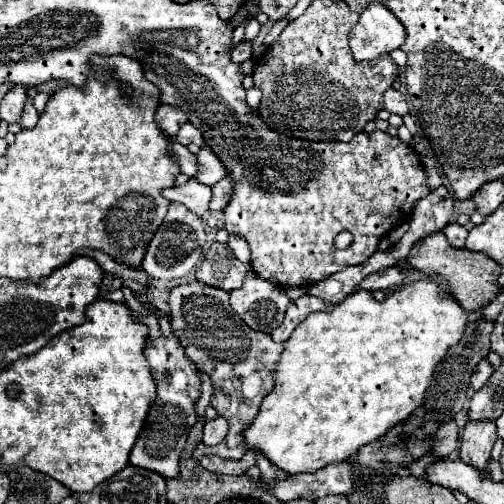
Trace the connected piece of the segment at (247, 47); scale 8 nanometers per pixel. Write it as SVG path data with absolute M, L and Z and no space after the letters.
M242 42L238 48L232 50L230 58L232 58L232 62L236 62L236 64L242 64L242 62L250 60L250 58L252 58L252 44L250 44L250 42Z

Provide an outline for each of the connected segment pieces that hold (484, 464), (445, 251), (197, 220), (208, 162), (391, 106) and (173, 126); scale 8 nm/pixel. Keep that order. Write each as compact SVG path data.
M466 424L460 442L460 460L474 466L484 478L490 478L488 462L496 438L496 424Z
M436 232L426 238L420 238L412 246L406 260L414 270L420 270L426 276L442 280L448 286L448 290L452 290L452 294L456 296L456 300L462 304L464 310L470 310L470 312L480 310L500 294L500 286L498 286L500 266L498 266L498 262L490 260L486 254L480 254L480 252L470 252L466 248L462 248L462 250L452 248L448 244L444 232Z
M170 204L166 218L162 220L160 228L148 242L146 254L142 258L142 268L152 276L152 278L164 278L164 280L174 280L174 278L184 278L200 260L202 250L206 244L206 232L202 218L194 212L190 212L182 204Z
M202 148L200 154L198 154L198 174L196 174L196 180L206 184L206 186L212 186L218 180L222 180L224 176L228 176L228 170L218 160L218 156L210 148Z
M388 88L384 92L384 108L388 112L394 112L394 114L400 114L404 116L408 112L408 102L406 102L406 96L400 92L400 90L394 90L394 88Z
M160 106L158 108L158 112L156 112L156 122L160 124L160 128L170 136L170 138L174 138L176 134L178 134L178 130L180 130L180 126L184 124L184 122L188 122L188 116L186 116L186 112L182 110L182 108L178 108L178 106Z

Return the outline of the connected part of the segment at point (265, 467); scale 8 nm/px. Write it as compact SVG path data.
M256 452L256 462L258 462L258 468L260 468L260 476L264 480L280 480L286 476L286 472L282 468L276 468L276 464L272 464L264 454Z

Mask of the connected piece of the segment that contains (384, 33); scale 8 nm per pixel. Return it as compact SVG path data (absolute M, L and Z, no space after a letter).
M372 2L366 6L366 10L360 14L358 24L350 32L350 50L356 60L374 60L382 54L390 54L392 50L400 48L406 38L406 30L400 24L400 20L380 2Z

